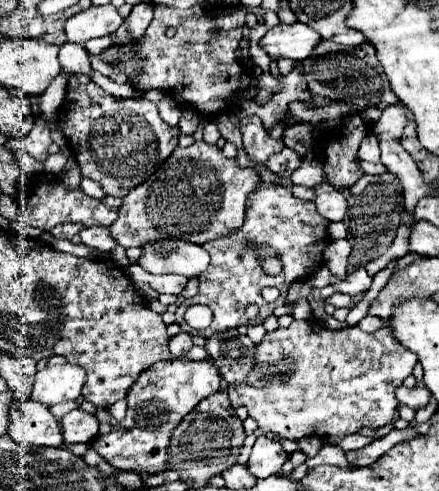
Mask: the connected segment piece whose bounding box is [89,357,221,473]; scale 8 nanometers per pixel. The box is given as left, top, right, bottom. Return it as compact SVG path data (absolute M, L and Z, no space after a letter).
M185 357L157 361L145 369L141 377L131 385L127 393L127 417L115 425L111 433L97 435L89 447L93 447L115 469L159 473L167 469L165 463L171 431L201 399L219 391L219 383L221 377L211 361L191 361Z

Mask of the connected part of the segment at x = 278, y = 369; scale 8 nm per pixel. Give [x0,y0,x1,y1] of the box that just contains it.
[229,321,415,445]

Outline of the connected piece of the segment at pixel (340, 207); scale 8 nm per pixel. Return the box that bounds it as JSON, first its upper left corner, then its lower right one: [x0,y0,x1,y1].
[313,183,347,221]

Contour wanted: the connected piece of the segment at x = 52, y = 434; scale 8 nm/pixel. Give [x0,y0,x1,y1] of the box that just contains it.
[7,401,61,447]

